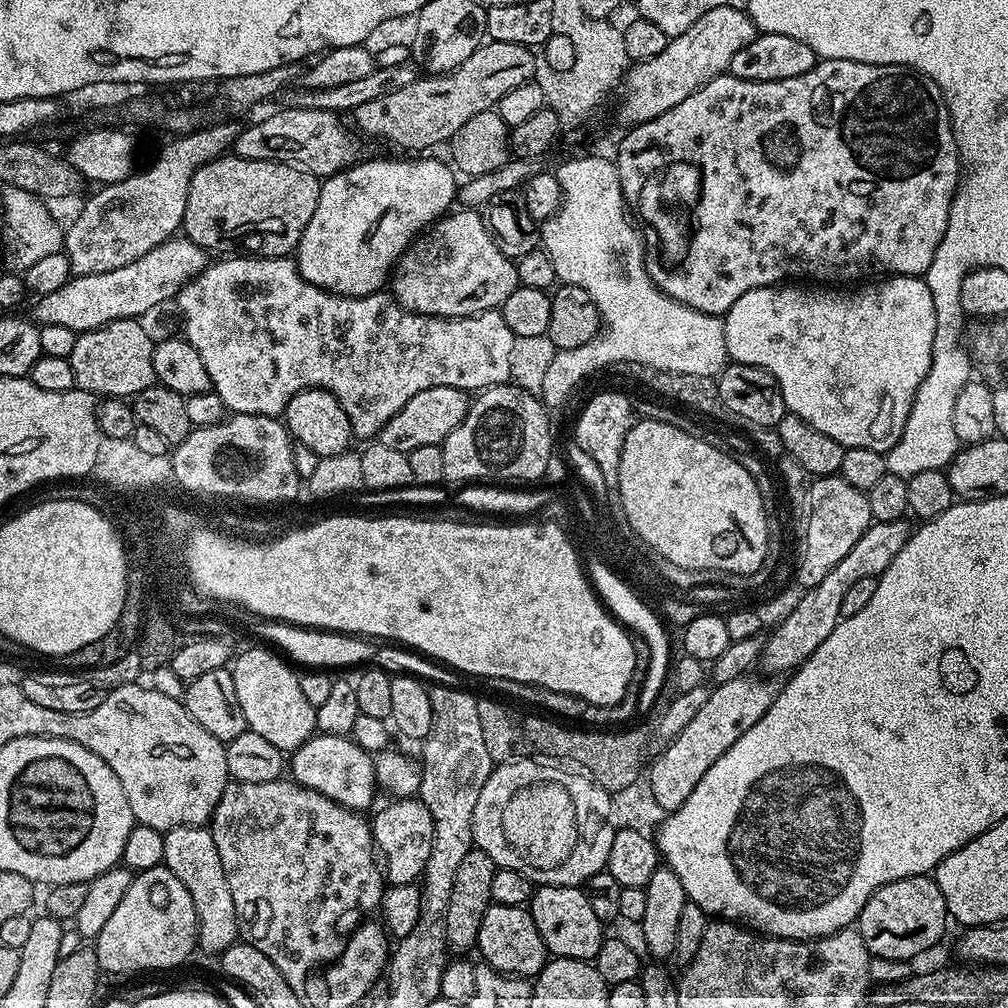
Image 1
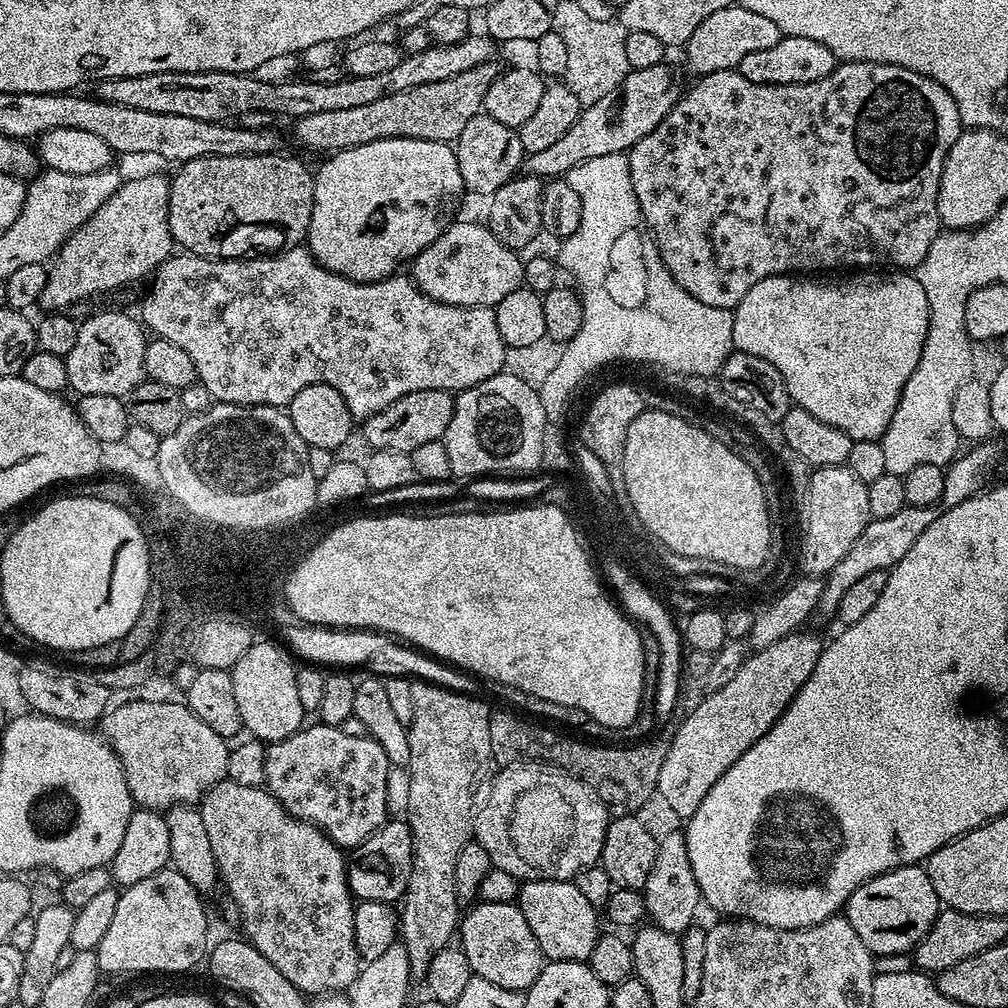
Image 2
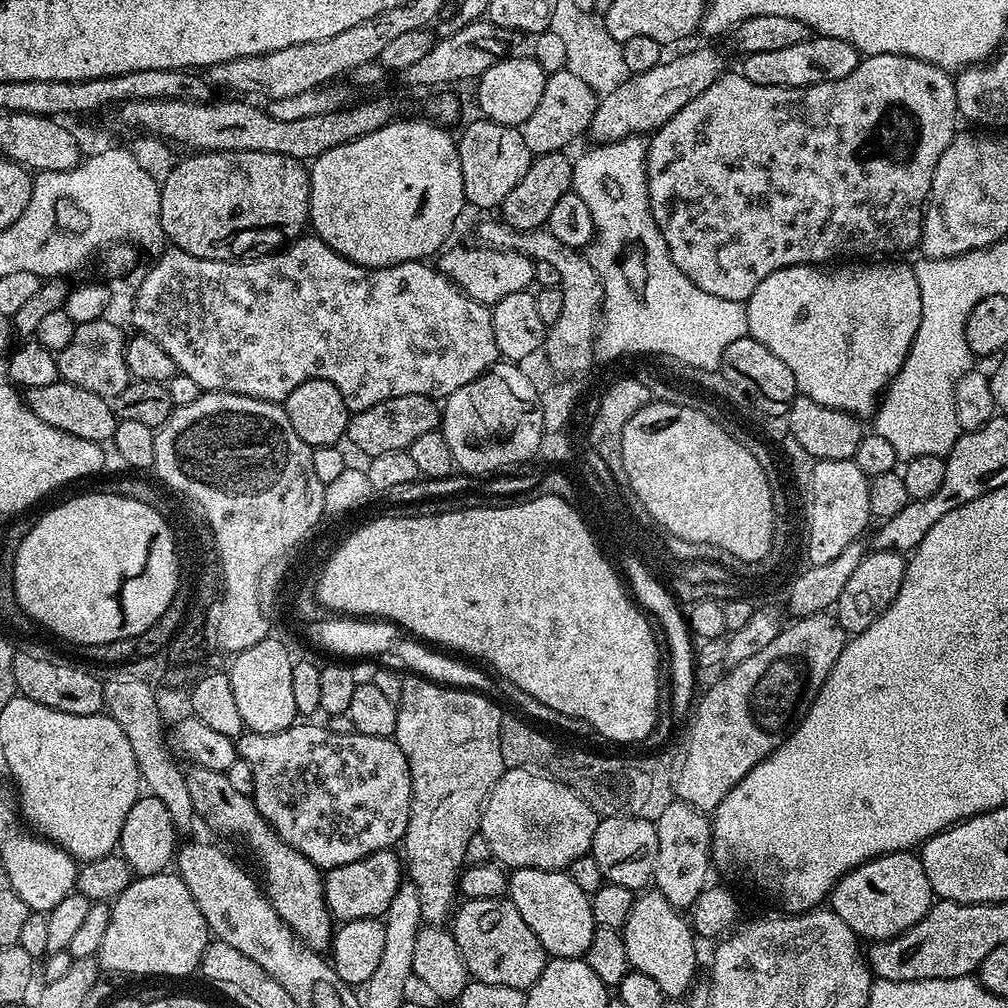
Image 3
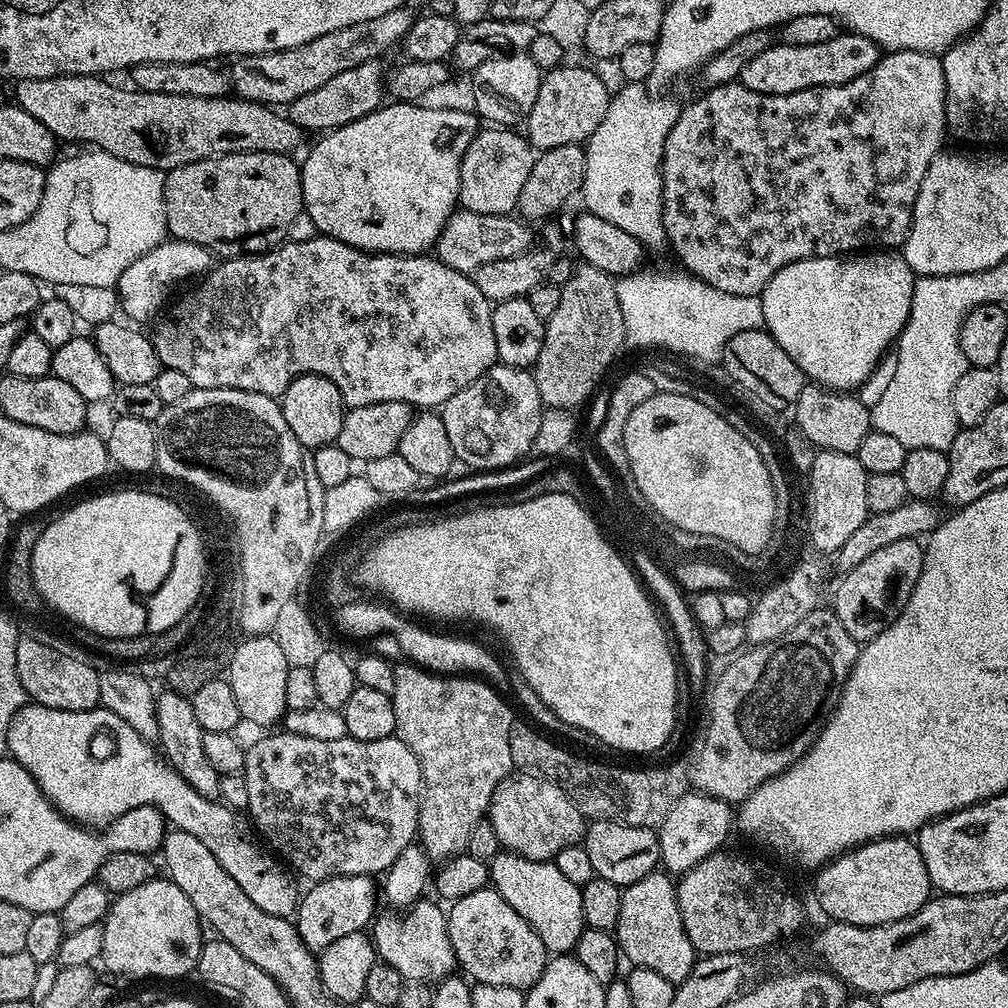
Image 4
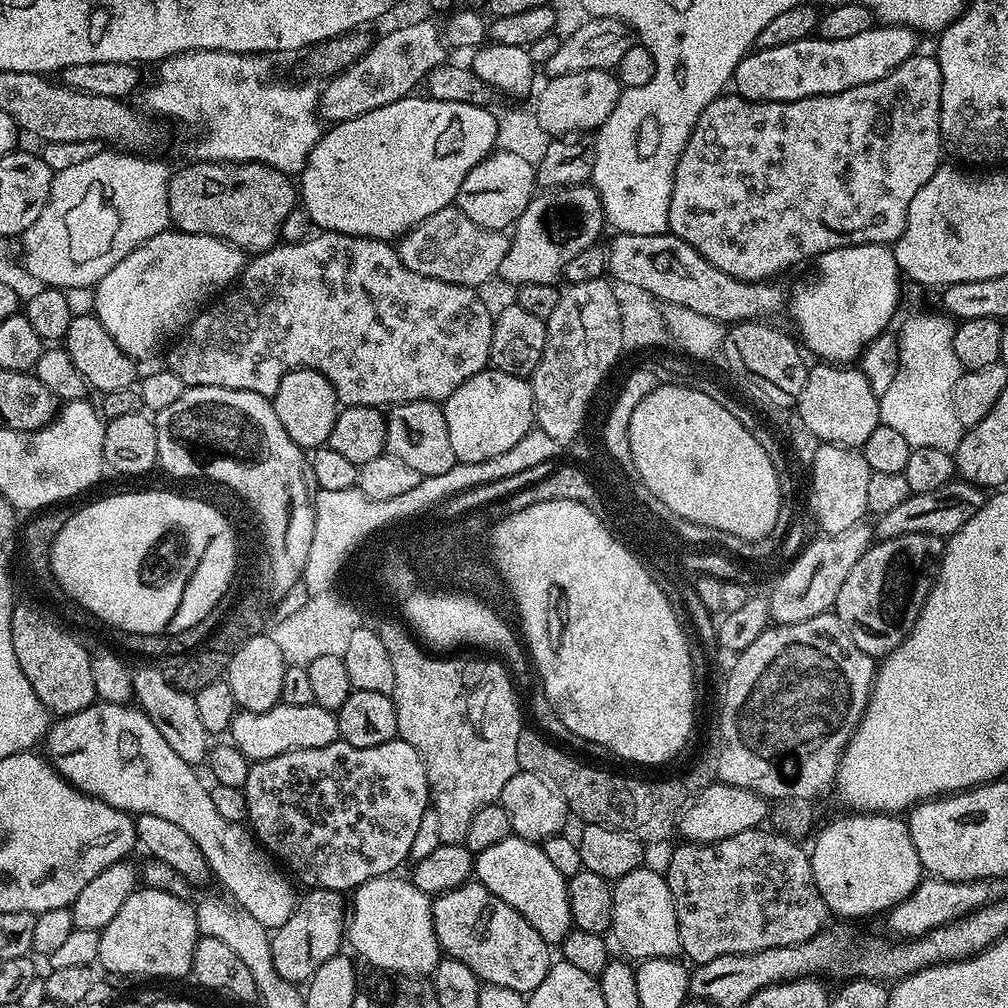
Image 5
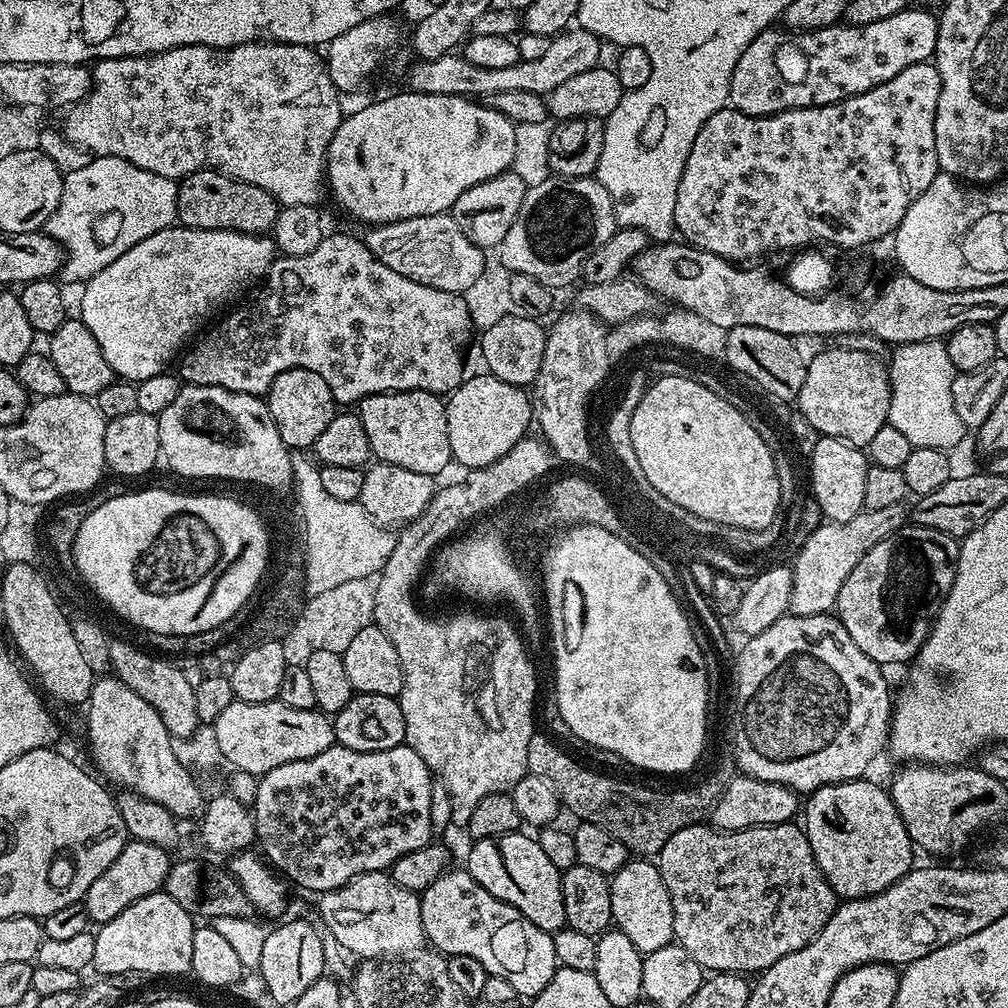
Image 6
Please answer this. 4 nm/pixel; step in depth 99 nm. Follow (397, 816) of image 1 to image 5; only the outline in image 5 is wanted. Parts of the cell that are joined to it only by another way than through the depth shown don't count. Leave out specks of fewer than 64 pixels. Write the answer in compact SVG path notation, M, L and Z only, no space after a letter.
M314 888L305 891L296 901L294 914L282 922L282 926L275 929L270 936L272 942L272 957L274 958L274 970L282 979L300 986L311 980L312 976L330 958L334 958L341 951L340 943L343 945L346 940L346 896L343 892L326 890L325 888Z

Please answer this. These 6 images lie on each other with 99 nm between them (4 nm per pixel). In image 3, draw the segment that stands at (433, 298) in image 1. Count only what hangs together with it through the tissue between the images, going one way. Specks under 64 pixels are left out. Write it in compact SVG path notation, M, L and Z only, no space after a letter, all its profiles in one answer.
M479 246L452 247L445 247L439 253L438 267L453 284L459 286L467 296L478 302L491 306L502 298L506 298L506 294L518 294L533 287L533 261L522 255L521 252L503 252Z

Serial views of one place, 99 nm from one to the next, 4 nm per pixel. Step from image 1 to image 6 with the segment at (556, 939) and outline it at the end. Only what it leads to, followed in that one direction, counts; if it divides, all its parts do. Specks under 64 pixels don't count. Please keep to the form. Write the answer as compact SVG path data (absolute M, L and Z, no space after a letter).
M523 831L512 832L509 836L502 836L499 840L482 838L475 841L468 852L466 870L494 898L514 906L534 926L553 933L565 927L566 906L562 906L562 872L546 858L542 846L531 836L524 836Z

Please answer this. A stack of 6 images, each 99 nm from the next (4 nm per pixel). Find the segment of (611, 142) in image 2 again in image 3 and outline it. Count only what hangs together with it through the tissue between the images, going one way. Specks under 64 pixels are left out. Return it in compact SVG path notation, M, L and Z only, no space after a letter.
M692 48L681 56L661 59L654 70L629 75L617 88L599 97L590 136L593 136L596 144L609 144L622 138L656 132L666 122L670 122L670 118L674 118L674 114L678 114L686 102L698 98L706 86L714 86L714 82L725 71L723 58L712 48Z

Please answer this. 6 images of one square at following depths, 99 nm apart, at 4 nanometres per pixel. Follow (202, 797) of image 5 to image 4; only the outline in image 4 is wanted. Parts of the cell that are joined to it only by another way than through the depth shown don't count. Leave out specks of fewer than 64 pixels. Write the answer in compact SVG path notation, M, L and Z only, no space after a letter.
M31 702L25 703L10 722L7 755L26 766L34 782L38 782L42 794L67 820L77 825L89 824L89 829L100 830L115 822L122 814L134 810L134 806L154 806L173 829L194 834L198 842L203 842L210 849L210 854L218 858L222 870L226 870L226 874L230 874L230 878L234 878L234 882L242 886L246 898L250 898L250 902L254 902L258 910L287 917L295 913L298 907L297 881L293 873L261 843L249 817L229 808L219 799L211 800L198 794L198 790L194 790L194 786L190 786L186 778L174 771L161 753L149 741L144 740L142 734L138 734L138 730L133 730L127 722L122 722L118 714L99 706L71 712L54 710Z

